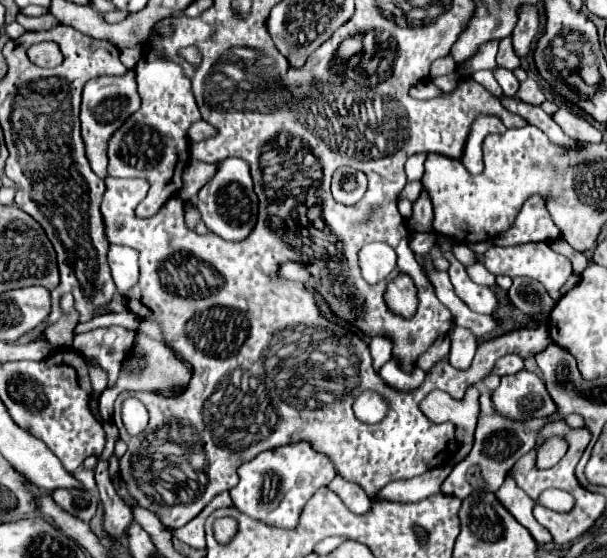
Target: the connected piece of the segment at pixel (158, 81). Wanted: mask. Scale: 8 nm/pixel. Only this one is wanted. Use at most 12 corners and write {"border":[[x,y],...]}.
{"border":[[164,51],[136,65],[142,107],[110,137],[108,175],[150,181],[138,217],[182,187],[202,117]]}

